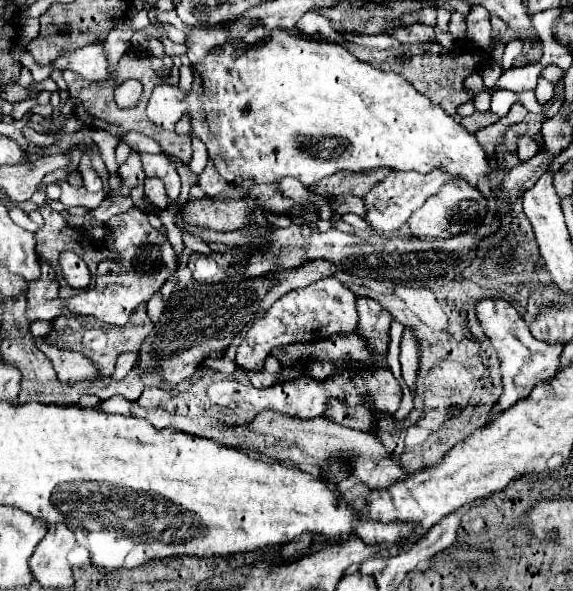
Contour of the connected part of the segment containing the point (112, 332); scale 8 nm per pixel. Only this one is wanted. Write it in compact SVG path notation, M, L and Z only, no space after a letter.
M74 315L60 317L52 323L54 323L54 331L46 339L52 345L58 345L58 347L70 349L70 351L78 351L78 353L86 355L88 359L92 359L102 377L110 377L114 373L114 363L116 363L118 355L122 355L126 351L138 351L140 343L144 341L144 337L150 335L150 331L154 327L154 325L134 325L134 319L128 321L124 327L114 327L114 325L106 325L102 321L88 321L88 317L74 317Z

